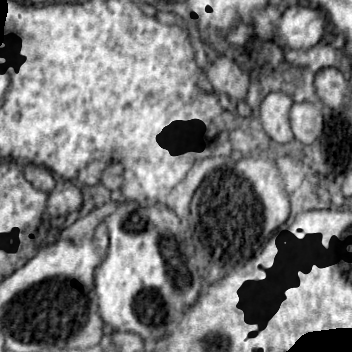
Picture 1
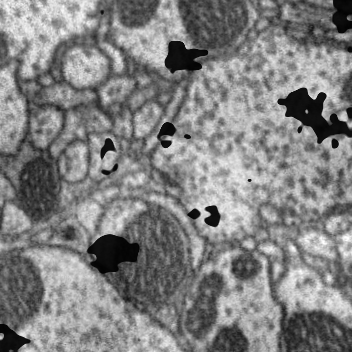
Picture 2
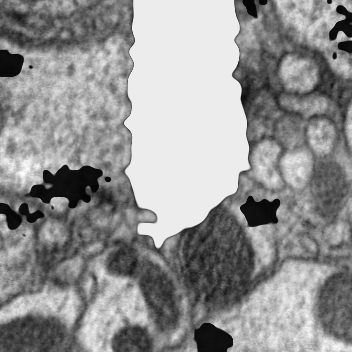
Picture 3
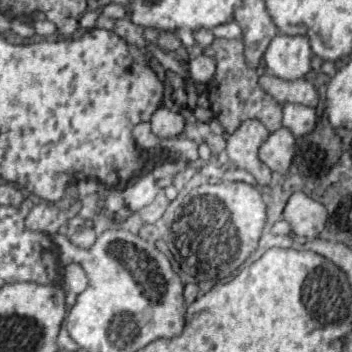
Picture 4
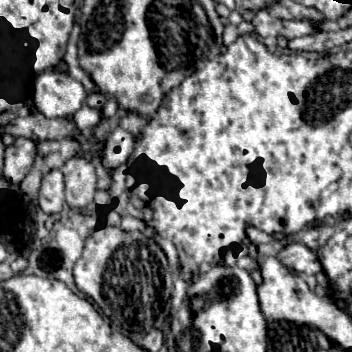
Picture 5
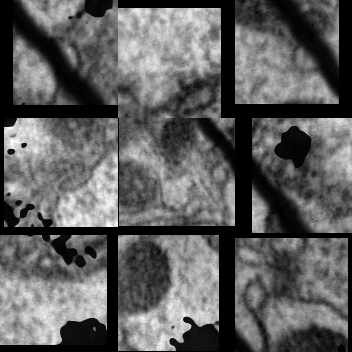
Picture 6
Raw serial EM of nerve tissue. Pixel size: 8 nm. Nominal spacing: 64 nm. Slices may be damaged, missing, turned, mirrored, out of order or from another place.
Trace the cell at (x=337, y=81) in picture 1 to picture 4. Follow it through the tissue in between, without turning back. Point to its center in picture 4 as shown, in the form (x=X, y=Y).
(x=299, y=119)

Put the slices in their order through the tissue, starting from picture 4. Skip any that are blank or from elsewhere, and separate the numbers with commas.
4, 6, 3, 1, 2, 5

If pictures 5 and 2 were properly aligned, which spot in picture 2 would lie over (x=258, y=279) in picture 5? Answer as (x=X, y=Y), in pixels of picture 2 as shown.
(x=275, y=264)

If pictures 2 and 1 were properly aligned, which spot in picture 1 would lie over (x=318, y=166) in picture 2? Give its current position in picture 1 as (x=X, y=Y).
(x=62, y=126)

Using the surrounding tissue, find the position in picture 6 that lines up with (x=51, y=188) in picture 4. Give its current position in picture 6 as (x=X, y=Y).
(x=151, y=92)

